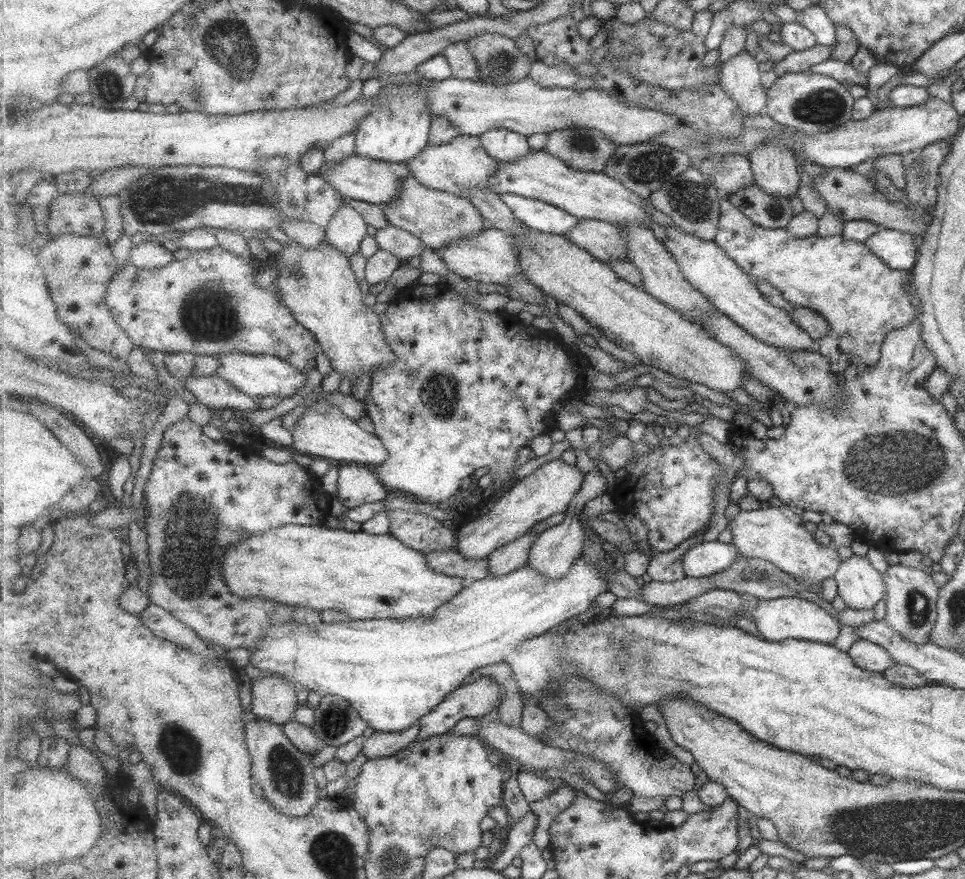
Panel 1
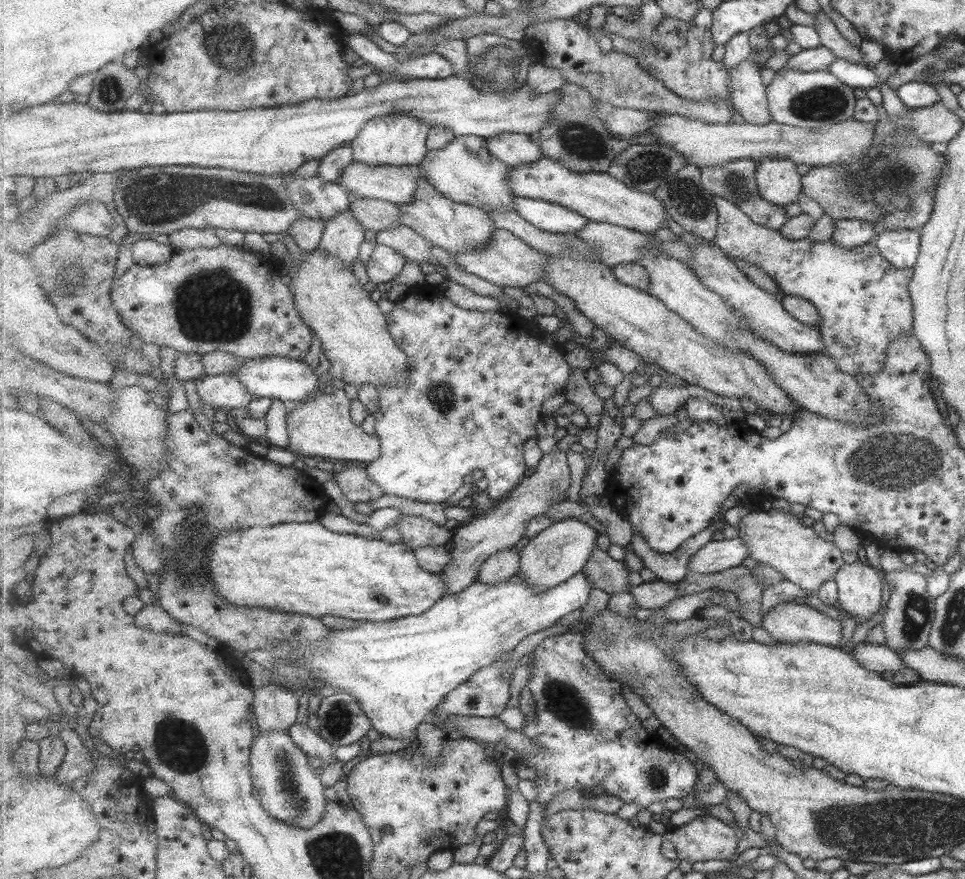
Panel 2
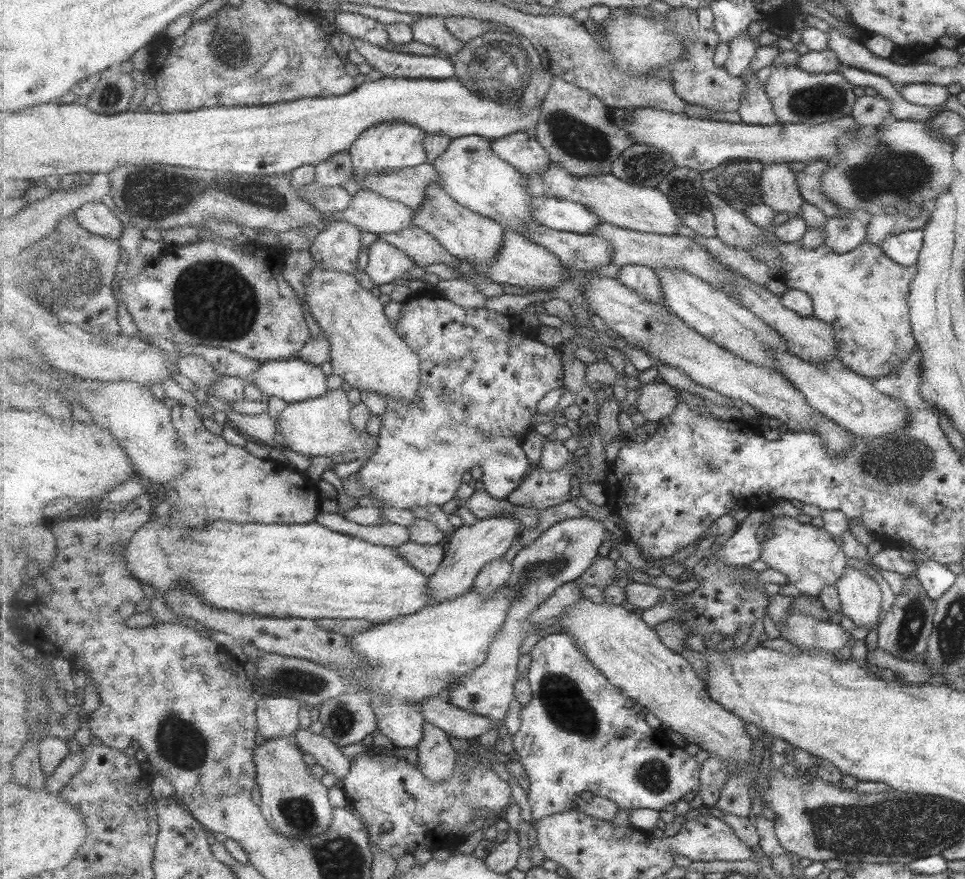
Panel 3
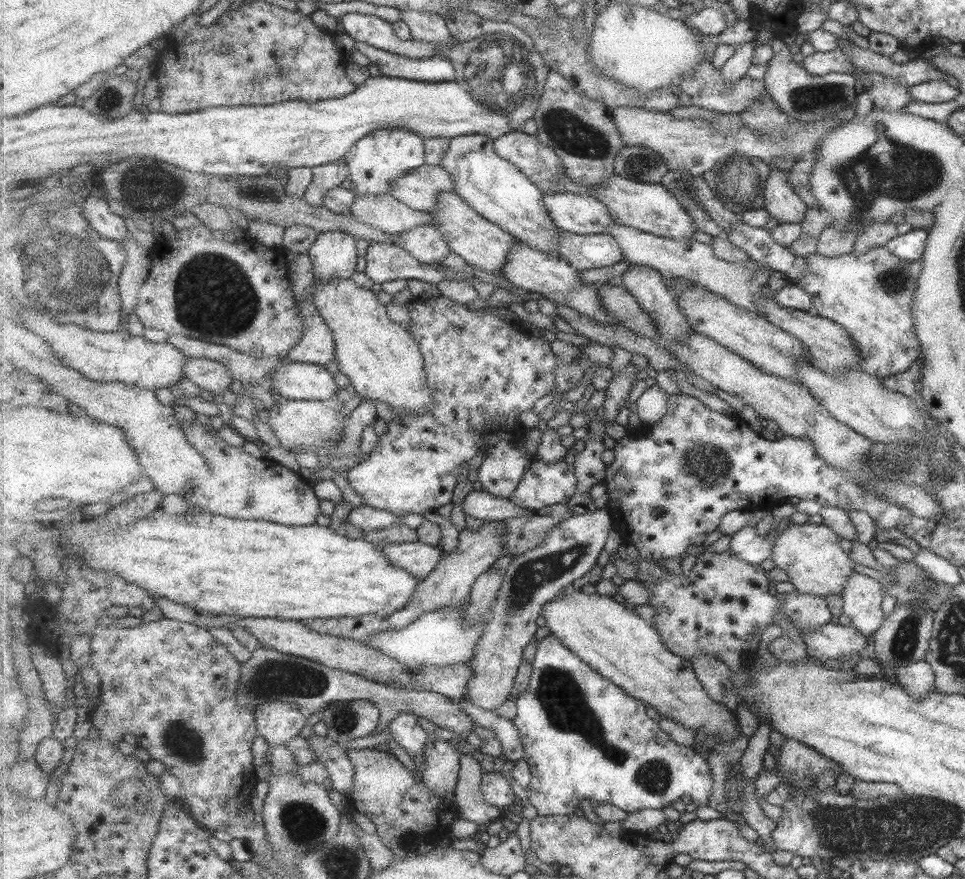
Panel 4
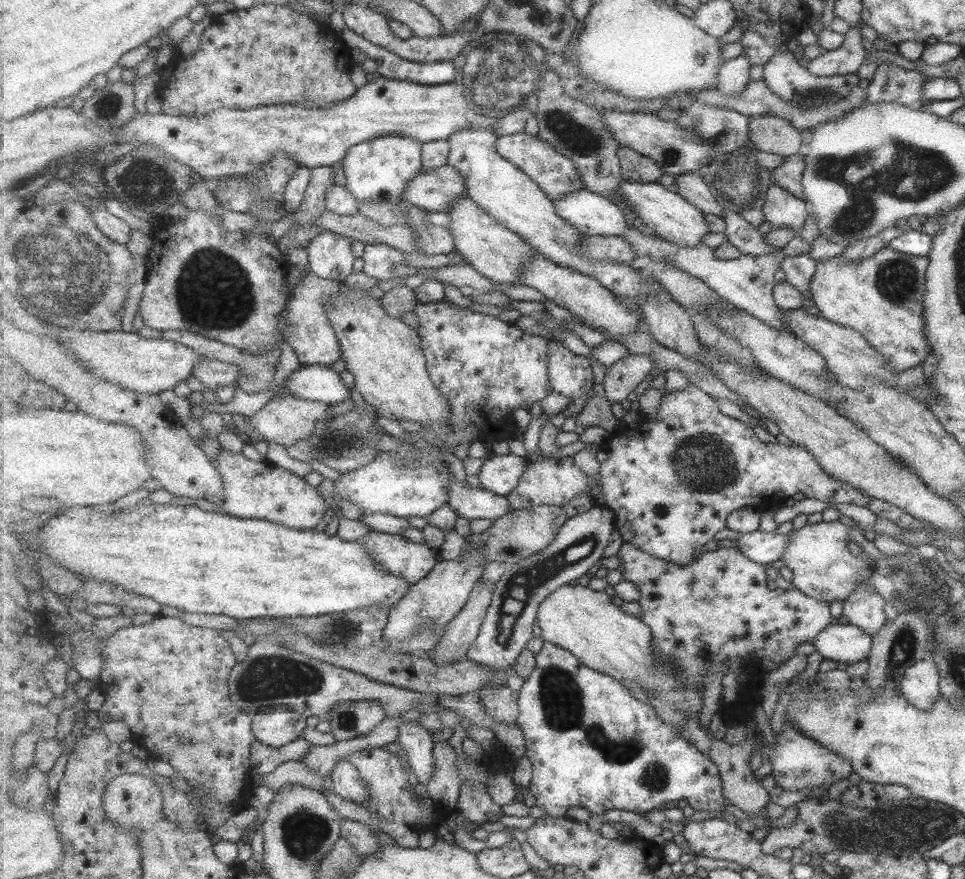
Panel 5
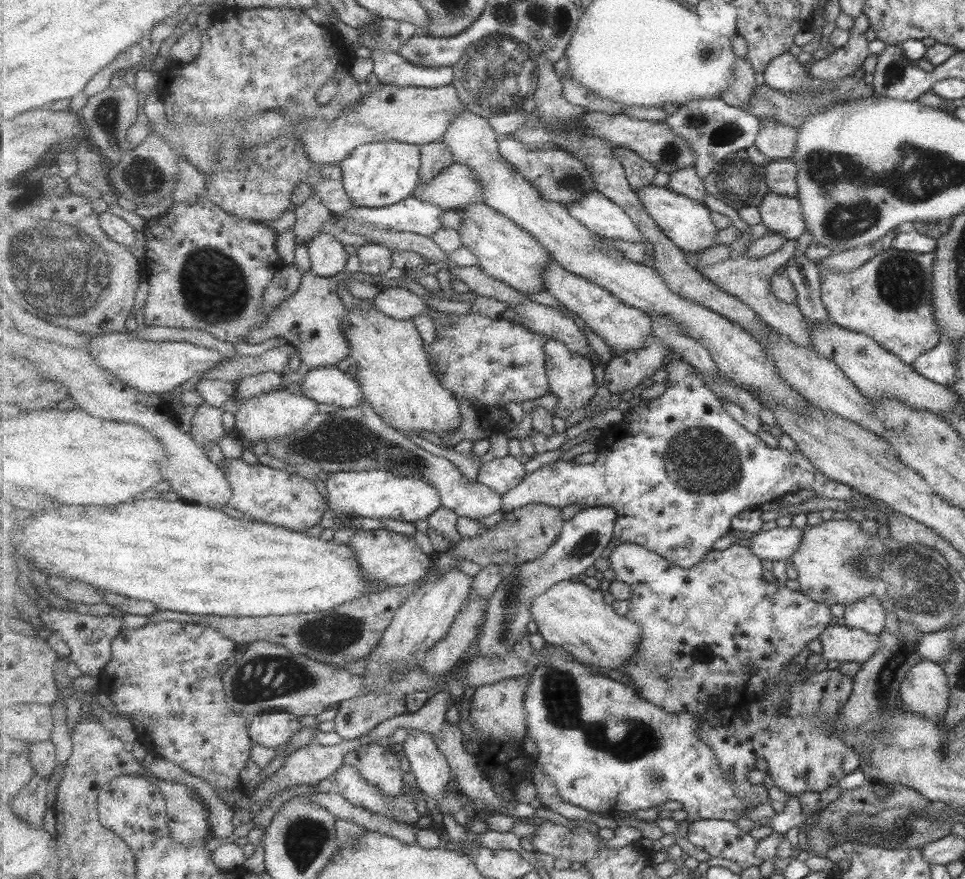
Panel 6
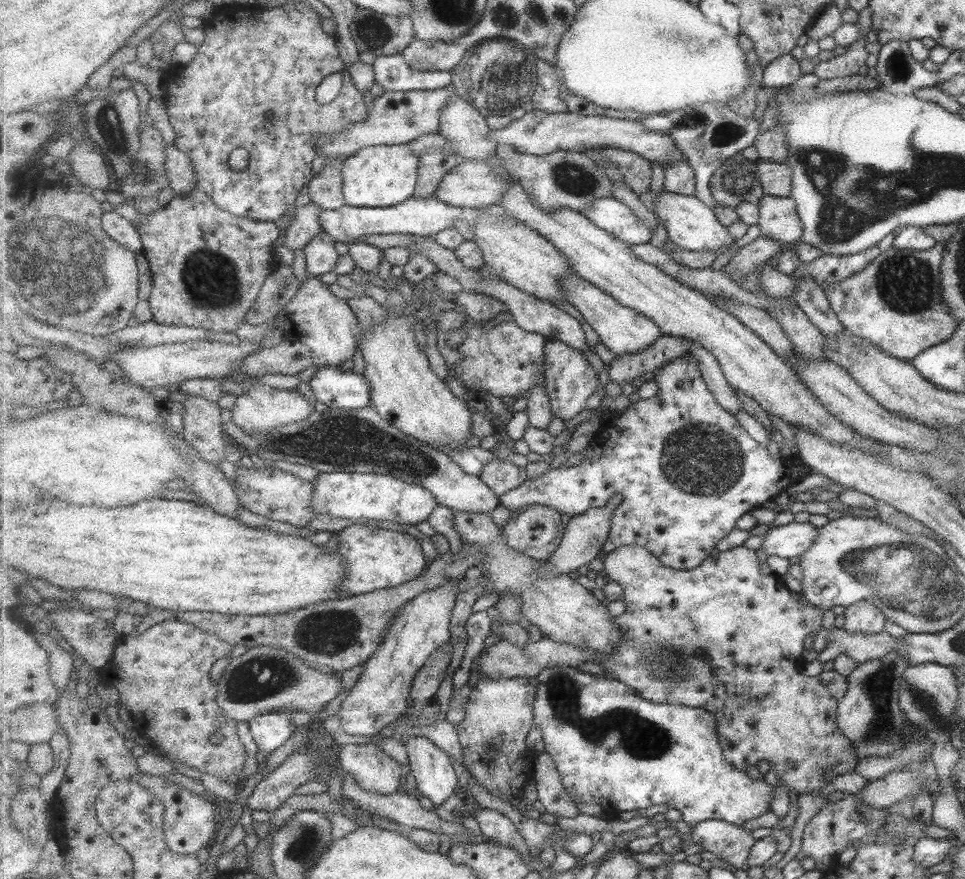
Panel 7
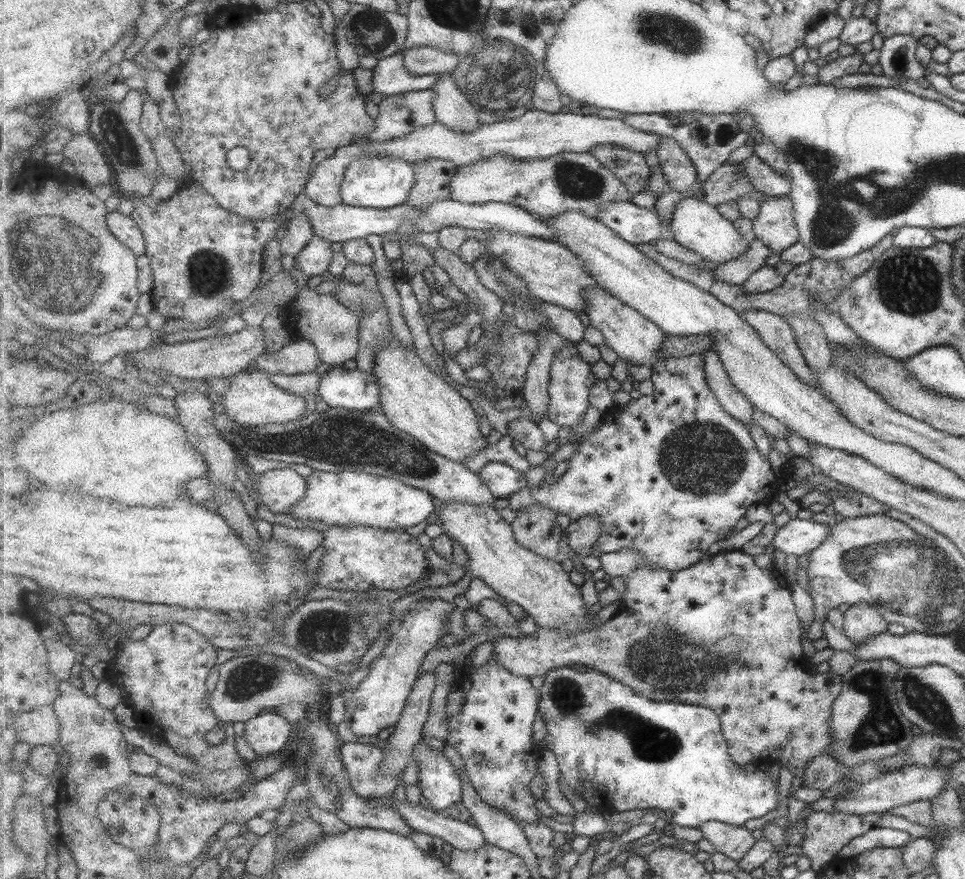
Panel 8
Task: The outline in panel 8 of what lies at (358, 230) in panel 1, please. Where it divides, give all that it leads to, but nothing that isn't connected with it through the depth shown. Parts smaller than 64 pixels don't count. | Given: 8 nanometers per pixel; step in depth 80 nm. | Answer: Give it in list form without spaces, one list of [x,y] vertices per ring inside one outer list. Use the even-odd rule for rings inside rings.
[[[315,235],[311,242],[296,256],[295,262],[306,276],[319,276],[329,270],[333,256],[335,256],[335,252],[331,248],[331,241]]]

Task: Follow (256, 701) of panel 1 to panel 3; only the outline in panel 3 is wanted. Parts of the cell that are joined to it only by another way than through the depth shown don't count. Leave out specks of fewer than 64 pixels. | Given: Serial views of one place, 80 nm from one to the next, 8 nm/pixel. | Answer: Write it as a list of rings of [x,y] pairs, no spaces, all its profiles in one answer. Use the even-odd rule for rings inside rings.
[[[273,694],[258,701],[258,730],[265,739],[293,738],[299,728],[299,701],[296,698]]]

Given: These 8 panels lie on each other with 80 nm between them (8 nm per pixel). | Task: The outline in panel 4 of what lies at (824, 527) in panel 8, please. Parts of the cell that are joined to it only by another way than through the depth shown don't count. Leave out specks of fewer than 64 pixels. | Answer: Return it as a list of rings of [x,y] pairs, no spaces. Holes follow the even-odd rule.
[[[761,509],[752,512],[752,519],[745,528],[731,536],[728,551],[739,560],[759,565],[772,555],[774,542],[757,535],[757,524],[761,522]]]

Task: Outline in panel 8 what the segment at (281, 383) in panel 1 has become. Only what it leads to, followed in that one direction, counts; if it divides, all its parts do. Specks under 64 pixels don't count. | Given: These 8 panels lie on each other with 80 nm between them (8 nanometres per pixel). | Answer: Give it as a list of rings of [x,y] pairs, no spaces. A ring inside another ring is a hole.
[[[336,366],[322,375],[318,398],[330,408],[375,413],[381,410],[381,385],[375,374]]]

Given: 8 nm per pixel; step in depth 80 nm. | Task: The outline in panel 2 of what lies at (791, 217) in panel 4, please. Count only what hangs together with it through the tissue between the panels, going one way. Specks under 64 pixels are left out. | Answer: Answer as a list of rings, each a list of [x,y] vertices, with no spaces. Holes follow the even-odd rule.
[[[775,155],[755,161],[758,192],[764,199],[779,206],[787,206],[801,199],[803,175],[797,172],[796,162]]]

